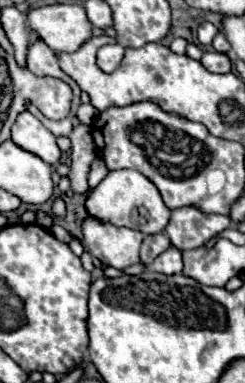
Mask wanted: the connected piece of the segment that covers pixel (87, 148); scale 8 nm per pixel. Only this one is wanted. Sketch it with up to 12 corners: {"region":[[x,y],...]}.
{"region":[[88,125],[70,133],[72,191],[88,191],[86,177],[98,155]]}

